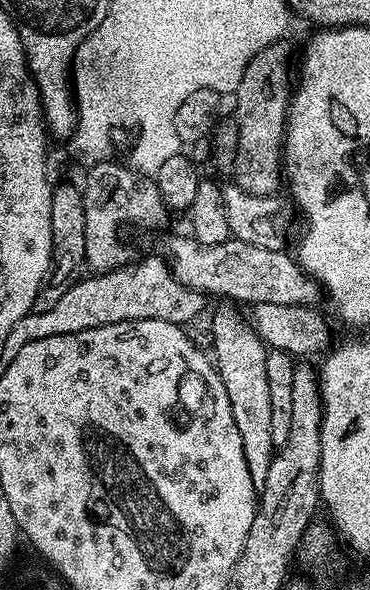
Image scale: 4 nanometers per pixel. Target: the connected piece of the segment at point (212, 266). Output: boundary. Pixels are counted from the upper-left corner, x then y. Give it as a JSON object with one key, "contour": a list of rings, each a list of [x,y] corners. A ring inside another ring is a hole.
{"contour":[[[185,235],[168,237],[161,251],[178,283],[205,292],[207,297],[222,296],[218,298],[253,306],[264,302],[313,305],[318,292],[320,296],[318,281],[300,267],[291,253],[289,256],[289,251],[264,250],[264,246],[252,246],[233,238],[216,246],[204,246],[196,243],[193,235]]]}

